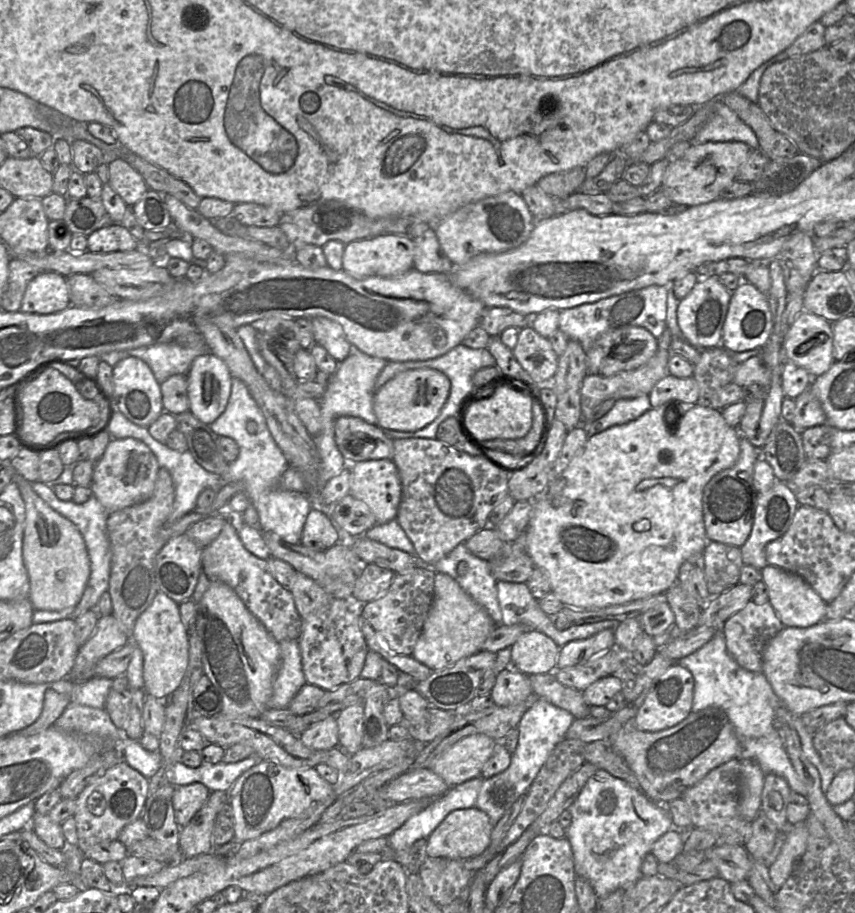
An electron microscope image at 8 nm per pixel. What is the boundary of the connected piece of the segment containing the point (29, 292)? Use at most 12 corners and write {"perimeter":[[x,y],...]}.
{"perimeter":[[40,272],[20,310],[52,314],[70,306],[66,277]]}

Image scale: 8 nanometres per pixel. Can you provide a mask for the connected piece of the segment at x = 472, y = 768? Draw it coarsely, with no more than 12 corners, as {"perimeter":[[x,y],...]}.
{"perimeter":[[467,736],[429,769],[449,786],[481,776],[497,742]]}

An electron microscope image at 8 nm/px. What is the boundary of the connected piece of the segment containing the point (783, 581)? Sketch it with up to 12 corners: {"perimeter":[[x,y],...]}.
{"perimeter":[[769,564],[761,574],[784,627],[825,619],[827,603],[801,576]]}

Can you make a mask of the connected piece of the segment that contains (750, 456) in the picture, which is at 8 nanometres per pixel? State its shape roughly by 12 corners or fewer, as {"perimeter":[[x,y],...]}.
{"perimeter":[[739,431],[735,464],[703,492],[708,541],[742,547],[752,530],[760,449]]}

